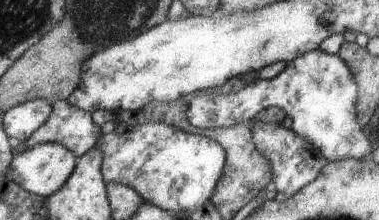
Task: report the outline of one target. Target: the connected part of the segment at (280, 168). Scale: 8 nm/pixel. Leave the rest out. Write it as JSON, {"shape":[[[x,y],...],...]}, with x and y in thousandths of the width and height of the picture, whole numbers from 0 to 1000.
{"shape":[[[678,550],[665,614],[673,673],[712,736],[726,868],[747,873],[755,895],[773,891],[826,827],[868,736],[810,632],[792,623],[770,582],[752,582],[744,555]]]}

